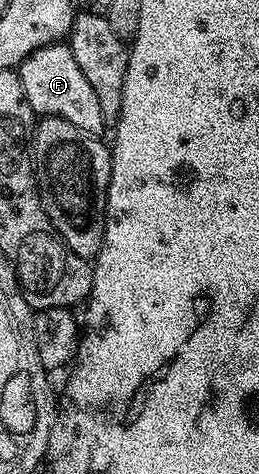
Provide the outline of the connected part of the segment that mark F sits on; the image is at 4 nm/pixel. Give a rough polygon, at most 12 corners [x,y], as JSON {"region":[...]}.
{"region":[[67,42],[18,68],[33,113],[103,136],[106,120]]}

